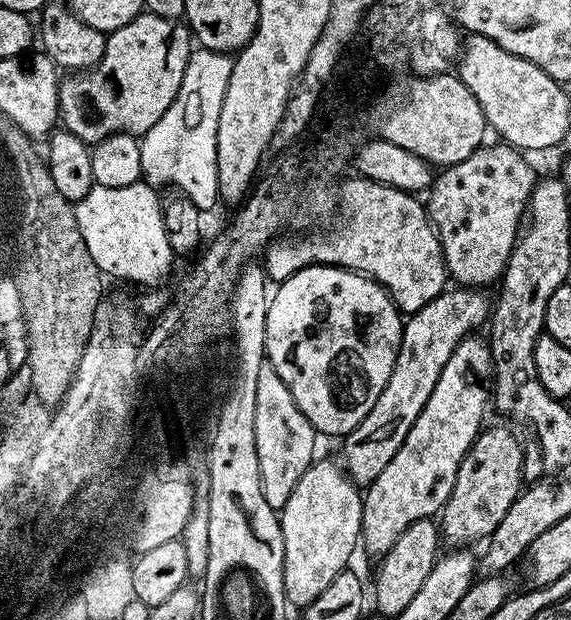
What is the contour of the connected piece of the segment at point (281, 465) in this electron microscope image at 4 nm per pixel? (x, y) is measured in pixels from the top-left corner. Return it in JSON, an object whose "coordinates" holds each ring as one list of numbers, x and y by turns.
{"coordinates":[[265,362,258,373,257,384,257,405,254,413,254,442,258,450,258,470,260,471,260,481,262,482,262,494,266,494,266,502,277,510,286,506,294,486,298,486,298,478,314,463,316,452,316,440,318,433,313,428,312,423,298,410,290,390,286,390,286,382,278,378,278,374,272,369,272,365]]}

